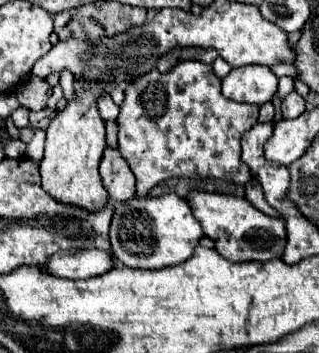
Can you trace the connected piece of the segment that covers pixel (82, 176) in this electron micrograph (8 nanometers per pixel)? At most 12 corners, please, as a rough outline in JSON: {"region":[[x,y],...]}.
{"region":[[74,79],[74,99],[46,129],[42,187],[62,203],[108,201],[98,99]]}

